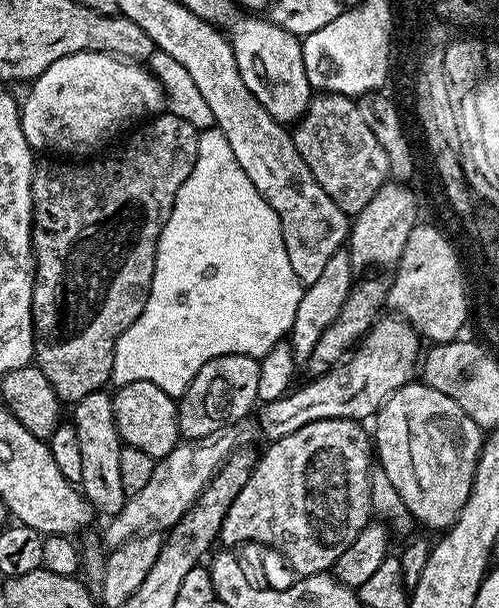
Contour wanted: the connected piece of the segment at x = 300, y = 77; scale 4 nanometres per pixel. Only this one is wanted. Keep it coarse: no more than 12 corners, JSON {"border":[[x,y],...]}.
{"border":[[267,17],[230,33],[246,88],[295,123],[314,97],[301,39]]}

